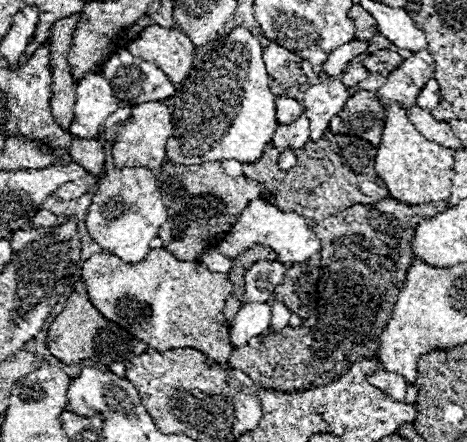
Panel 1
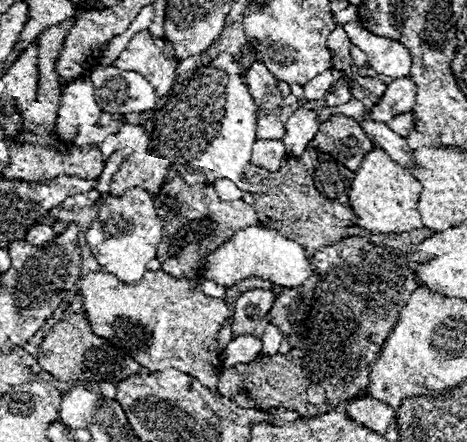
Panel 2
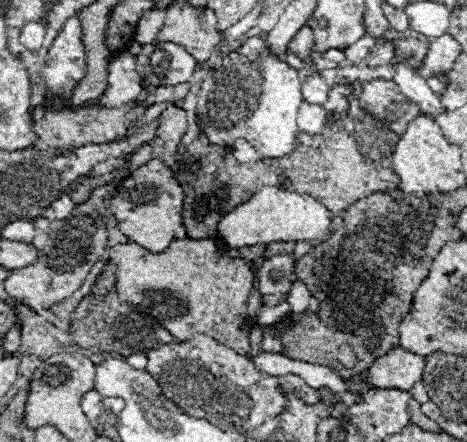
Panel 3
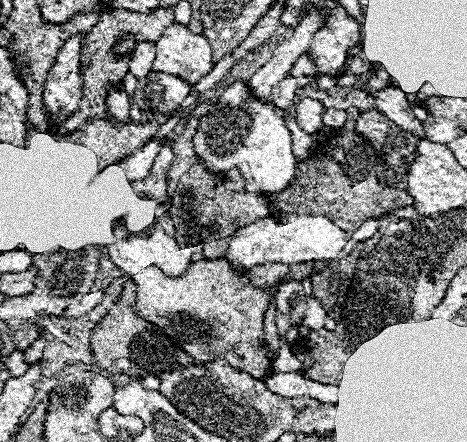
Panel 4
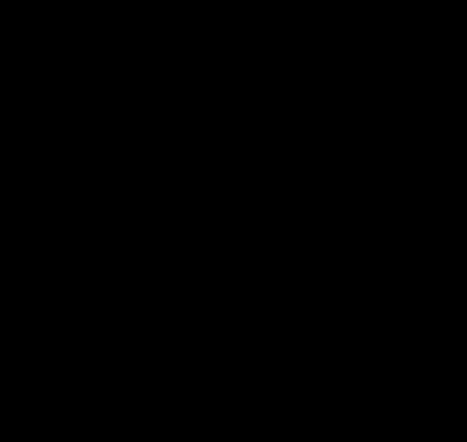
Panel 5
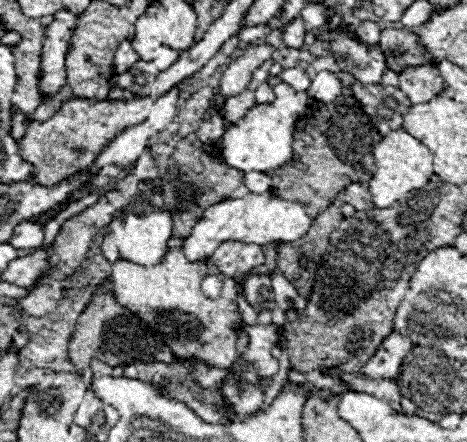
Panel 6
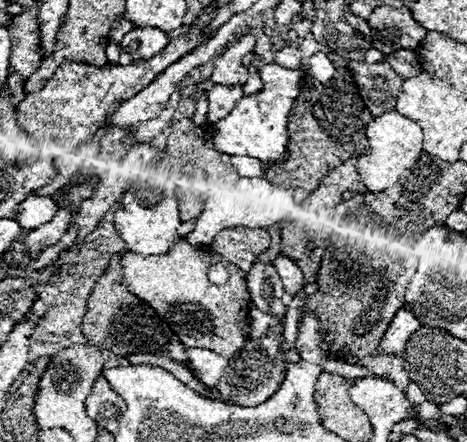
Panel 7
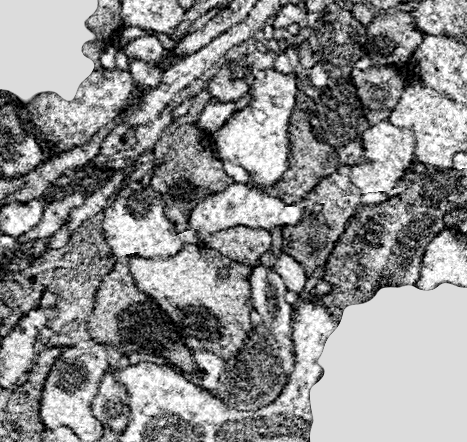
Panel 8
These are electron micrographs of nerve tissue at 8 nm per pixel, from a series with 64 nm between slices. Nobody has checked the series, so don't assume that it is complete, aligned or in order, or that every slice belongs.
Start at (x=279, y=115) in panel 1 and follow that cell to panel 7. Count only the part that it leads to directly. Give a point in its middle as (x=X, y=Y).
(x=290, y=57)

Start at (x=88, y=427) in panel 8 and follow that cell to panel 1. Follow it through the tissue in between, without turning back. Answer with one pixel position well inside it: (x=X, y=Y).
(x=32, y=420)

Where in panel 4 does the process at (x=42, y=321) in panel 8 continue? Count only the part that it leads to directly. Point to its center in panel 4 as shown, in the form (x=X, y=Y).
(x=18, y=393)

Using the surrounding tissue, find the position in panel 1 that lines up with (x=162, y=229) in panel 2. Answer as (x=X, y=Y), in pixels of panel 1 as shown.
(x=164, y=209)

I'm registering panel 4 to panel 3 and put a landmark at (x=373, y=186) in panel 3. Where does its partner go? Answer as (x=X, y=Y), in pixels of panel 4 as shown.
(x=388, y=207)

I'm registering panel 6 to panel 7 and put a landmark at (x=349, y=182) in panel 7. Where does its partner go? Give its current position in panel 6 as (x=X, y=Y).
(x=356, y=201)

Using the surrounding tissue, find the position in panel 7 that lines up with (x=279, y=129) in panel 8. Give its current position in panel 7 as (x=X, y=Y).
(x=283, y=120)

